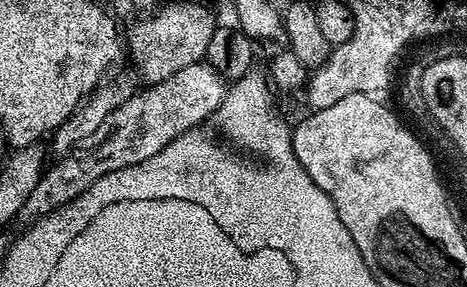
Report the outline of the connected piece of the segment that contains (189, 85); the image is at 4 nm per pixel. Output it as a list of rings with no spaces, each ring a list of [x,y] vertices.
[[[205,61],[186,65],[186,69],[178,69],[178,73],[174,73],[174,77],[166,77],[166,81],[153,83],[143,89],[145,91],[140,91],[137,95],[130,96],[129,99],[127,96],[106,116],[102,125],[98,125],[98,129],[94,129],[94,133],[90,133],[90,137],[85,143],[81,143],[67,155],[59,156],[55,160],[57,163],[53,167],[51,164],[43,172],[30,197],[27,197],[26,203],[21,207],[18,216],[19,222],[24,222],[24,225],[35,223],[43,215],[49,215],[51,211],[57,211],[60,207],[77,199],[86,189],[90,189],[90,185],[94,185],[94,181],[98,181],[98,177],[106,177],[106,173],[114,173],[118,169],[126,169],[130,165],[138,165],[142,161],[150,161],[150,157],[154,157],[154,153],[162,153],[162,149],[166,145],[170,145],[170,141],[174,141],[179,135],[199,128],[201,126],[199,123],[204,123],[207,119],[209,122],[222,105],[226,81]]]

